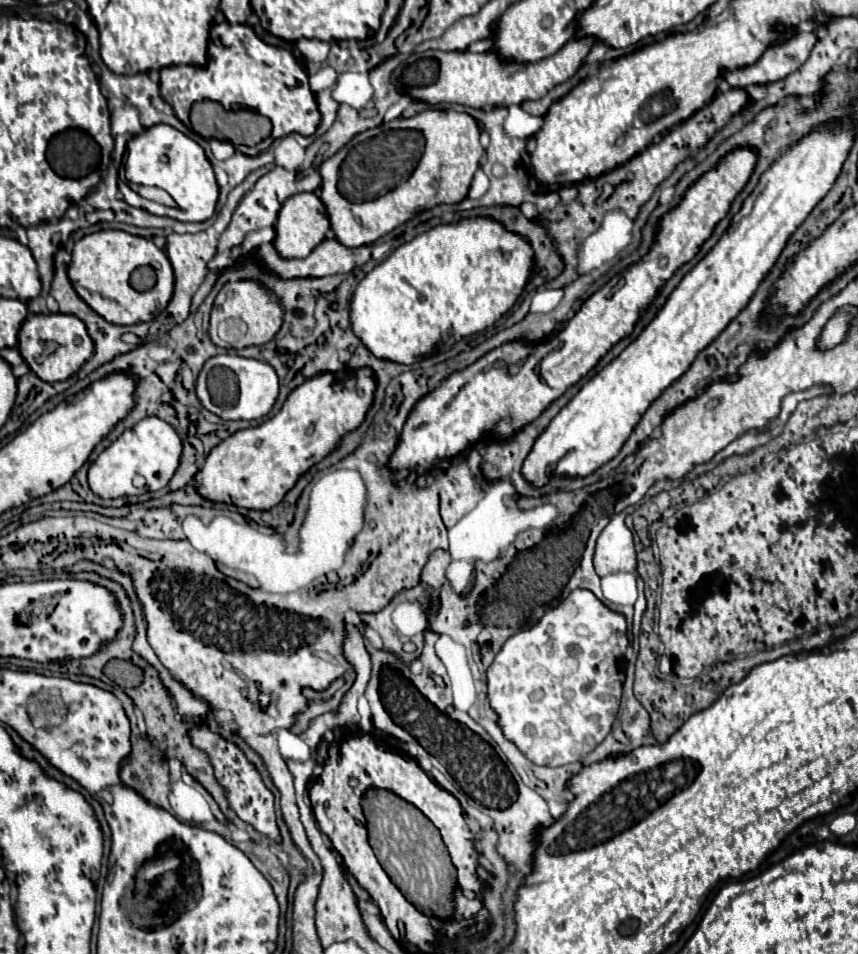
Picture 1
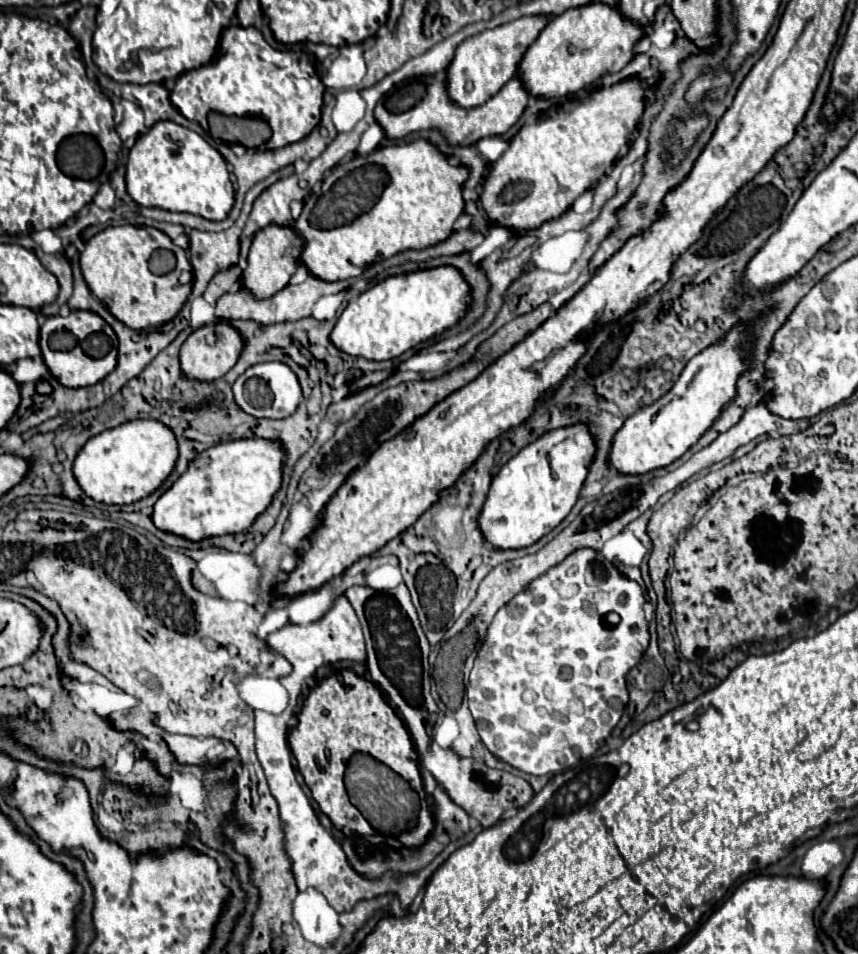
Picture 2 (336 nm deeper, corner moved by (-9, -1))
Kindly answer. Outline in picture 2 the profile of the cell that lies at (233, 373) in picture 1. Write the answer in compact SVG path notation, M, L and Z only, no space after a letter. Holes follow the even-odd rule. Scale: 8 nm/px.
M264 362L254 364L250 370L246 370L236 382L234 382L234 398L236 404L254 418L288 418L296 412L300 400L302 400L302 388L298 384L296 374L288 368L284 362Z

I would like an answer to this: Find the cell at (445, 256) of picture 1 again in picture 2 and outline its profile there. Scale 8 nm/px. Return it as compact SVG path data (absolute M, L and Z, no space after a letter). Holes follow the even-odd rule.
M452 266L392 276L360 294L344 308L334 330L330 332L330 342L350 356L362 356L366 360L390 360L418 342L424 342L454 326L468 310L468 304L468 284Z

